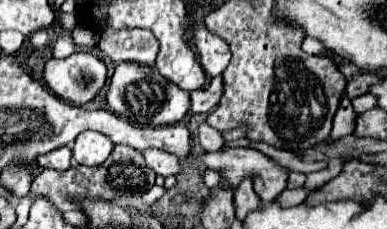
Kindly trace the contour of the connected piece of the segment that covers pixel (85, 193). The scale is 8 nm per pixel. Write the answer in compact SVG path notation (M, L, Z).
M116 146L112 150L112 154L108 156L108 160L100 166L74 166L64 172L42 170L34 178L32 190L48 196L50 202L54 202L54 206L60 212L66 212L66 210L74 210L74 208L84 210L86 200L120 202L120 200L126 200L132 196L140 196L154 186L154 178L156 178L156 174L144 164L144 158L138 150L128 148L128 146Z

